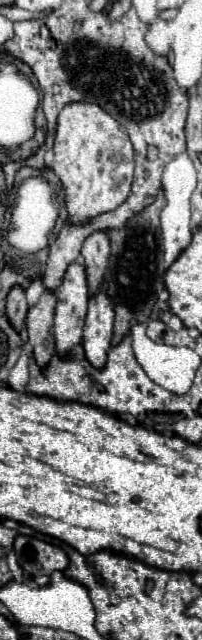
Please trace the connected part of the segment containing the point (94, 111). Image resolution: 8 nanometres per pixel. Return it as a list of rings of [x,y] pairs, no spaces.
[[[69,102],[59,118],[55,132],[53,170],[63,182],[69,220],[79,224],[101,212],[117,208],[131,192],[133,182],[133,144],[121,132],[119,122],[101,110],[97,102]]]

